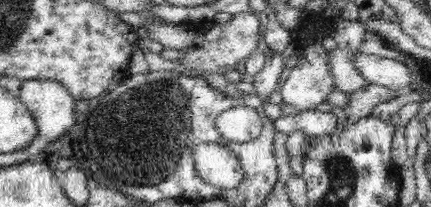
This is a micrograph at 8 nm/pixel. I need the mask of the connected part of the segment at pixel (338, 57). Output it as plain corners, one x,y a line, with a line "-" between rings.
341,46
337,52
329,54
329,69
333,73
333,79
335,79
335,85
339,90
346,93
359,92
363,90
367,84
363,75
359,73
359,70
355,69
351,58
355,56
357,52
355,50
349,50
347,46

